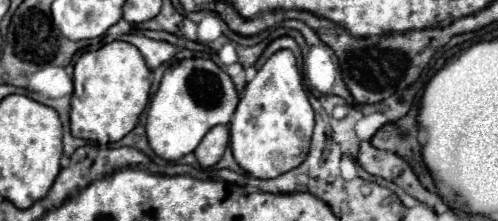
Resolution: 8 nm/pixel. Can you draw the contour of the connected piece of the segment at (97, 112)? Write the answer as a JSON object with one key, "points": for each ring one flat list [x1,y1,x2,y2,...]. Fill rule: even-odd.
{"points":[[110,42,94,52,84,52,74,64,73,94,70,102,70,131,74,138,92,140,97,144,108,145,109,142,122,140,136,124,138,116,146,108,150,98,150,70,144,64,144,58,128,42]]}

